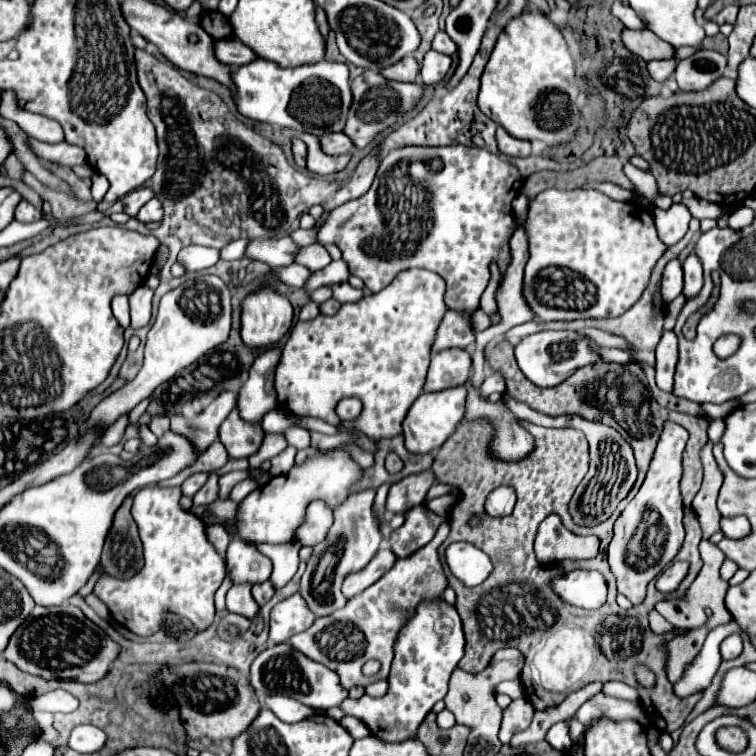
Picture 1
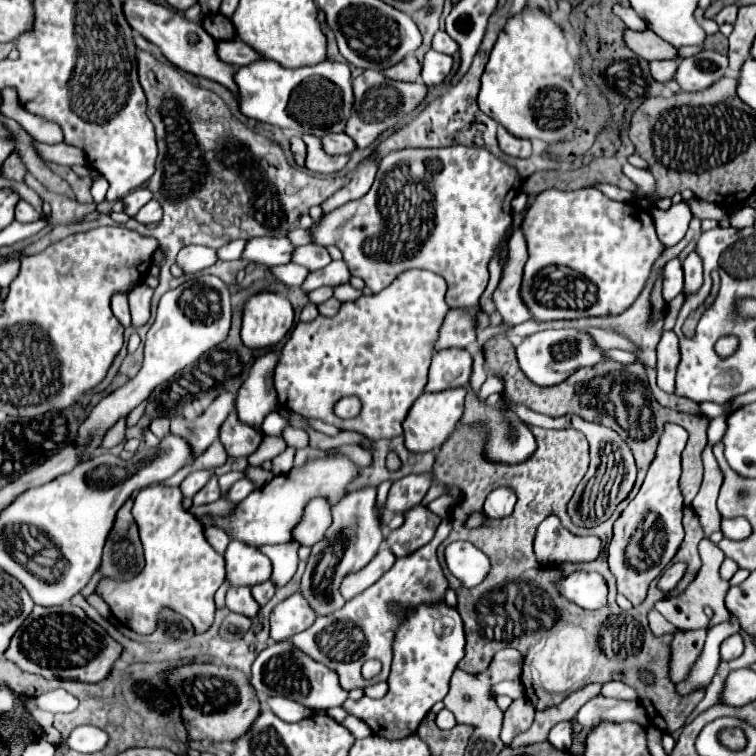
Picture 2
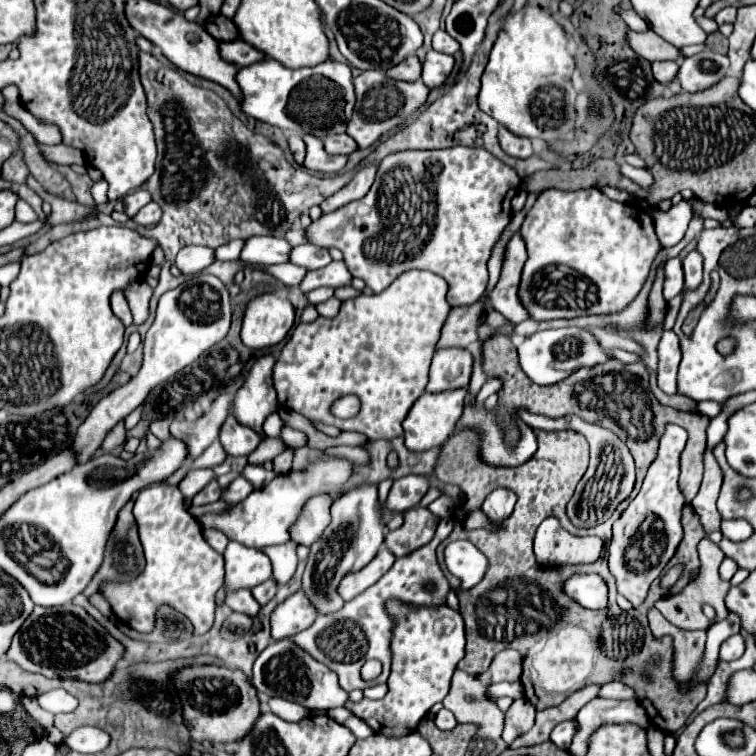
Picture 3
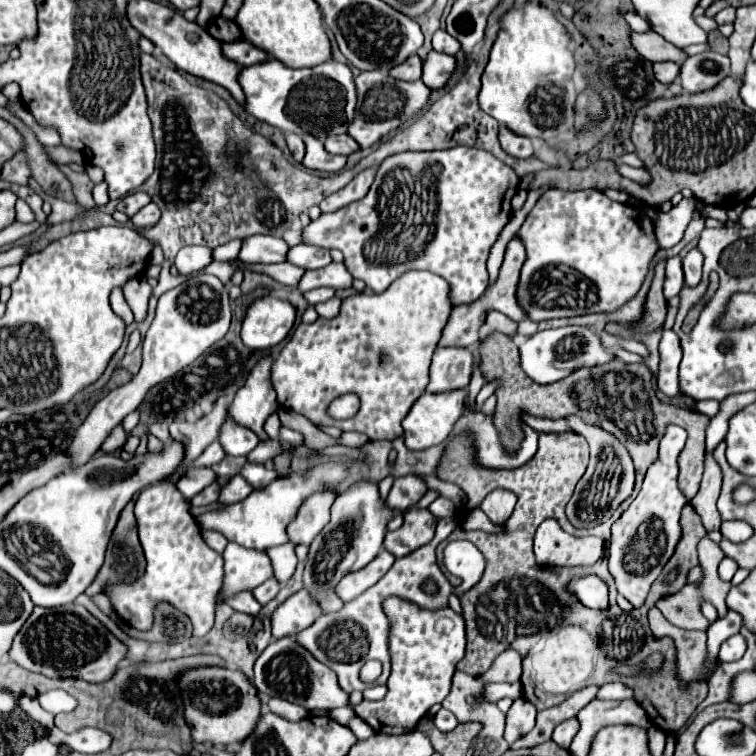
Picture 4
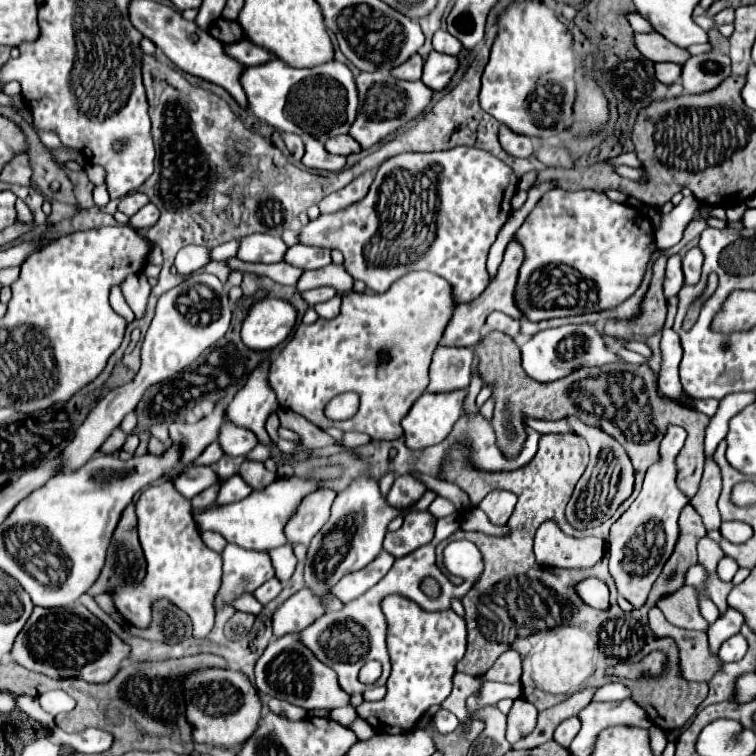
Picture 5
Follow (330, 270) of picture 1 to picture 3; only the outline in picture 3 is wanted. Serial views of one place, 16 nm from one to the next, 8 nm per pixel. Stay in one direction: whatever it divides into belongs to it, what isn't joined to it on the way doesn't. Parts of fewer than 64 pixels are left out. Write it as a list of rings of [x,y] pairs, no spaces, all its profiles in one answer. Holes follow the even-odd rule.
[[[328,264],[326,268],[318,270],[318,272],[308,272],[304,276],[304,280],[300,282],[300,290],[302,292],[310,292],[312,288],[316,286],[334,286],[334,288],[340,288],[340,286],[350,286],[352,275],[344,264]]]

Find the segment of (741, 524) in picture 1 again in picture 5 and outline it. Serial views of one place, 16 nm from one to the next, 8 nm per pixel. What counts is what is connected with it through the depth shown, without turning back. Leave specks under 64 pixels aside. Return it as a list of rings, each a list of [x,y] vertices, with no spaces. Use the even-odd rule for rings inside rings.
[[[722,522],[720,534],[732,544],[744,544],[752,536],[752,528],[744,522]]]

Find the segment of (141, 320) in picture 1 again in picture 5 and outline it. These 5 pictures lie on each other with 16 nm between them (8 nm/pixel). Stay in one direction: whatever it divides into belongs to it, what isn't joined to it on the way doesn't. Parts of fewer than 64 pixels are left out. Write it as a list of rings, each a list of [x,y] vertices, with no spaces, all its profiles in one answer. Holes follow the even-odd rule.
[[[140,271],[137,274],[128,276],[128,280],[124,280],[124,284],[120,284],[122,294],[128,302],[128,306],[132,308],[132,312],[136,314],[136,318],[140,318],[144,314],[146,308],[146,300],[150,294],[150,284],[146,275]]]

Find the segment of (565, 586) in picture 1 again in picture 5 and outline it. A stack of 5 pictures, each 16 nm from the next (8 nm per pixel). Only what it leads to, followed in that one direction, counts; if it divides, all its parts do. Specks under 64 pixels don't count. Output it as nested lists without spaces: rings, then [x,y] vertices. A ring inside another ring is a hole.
[[[588,578],[588,580],[582,580],[576,586],[576,590],[586,604],[600,608],[600,610],[608,608],[608,586],[604,582],[600,582],[596,578]]]

